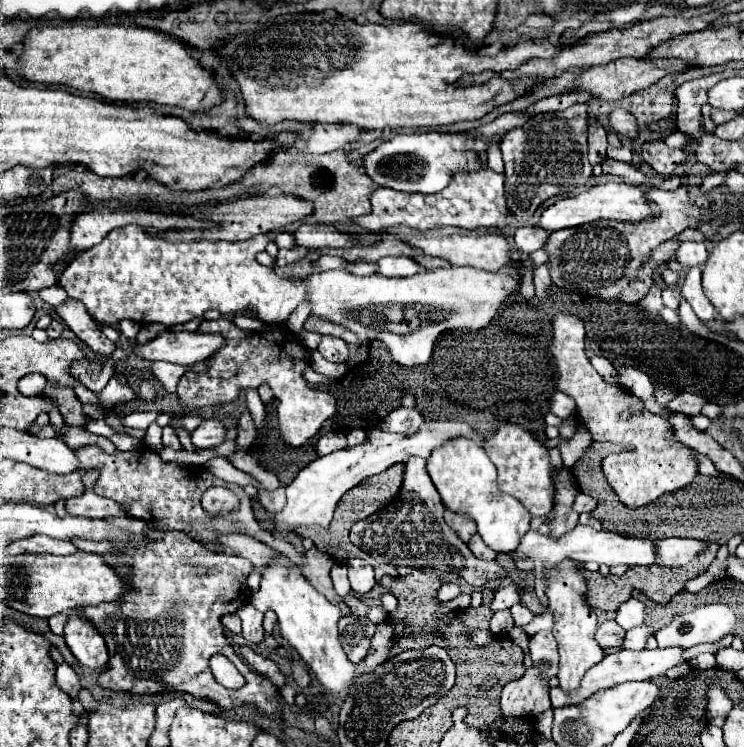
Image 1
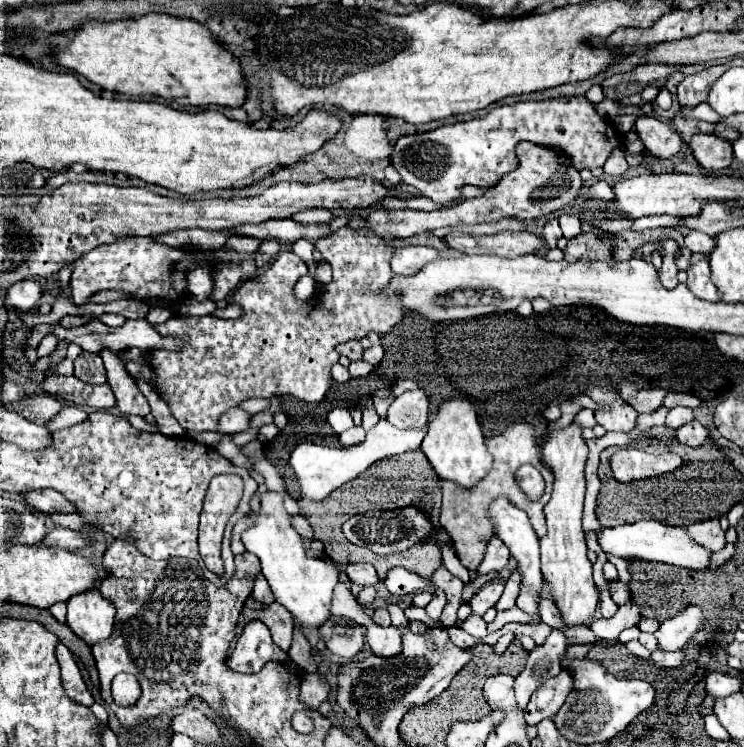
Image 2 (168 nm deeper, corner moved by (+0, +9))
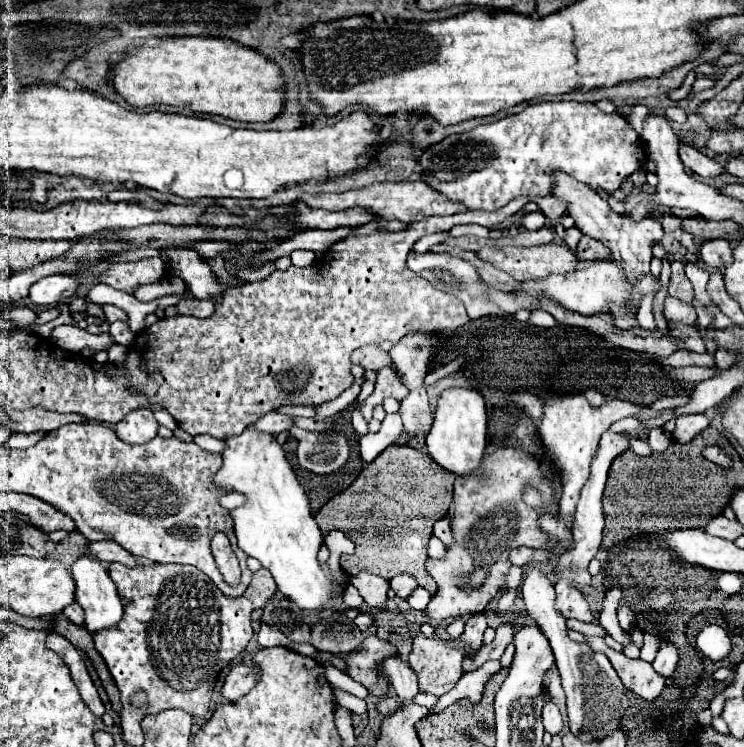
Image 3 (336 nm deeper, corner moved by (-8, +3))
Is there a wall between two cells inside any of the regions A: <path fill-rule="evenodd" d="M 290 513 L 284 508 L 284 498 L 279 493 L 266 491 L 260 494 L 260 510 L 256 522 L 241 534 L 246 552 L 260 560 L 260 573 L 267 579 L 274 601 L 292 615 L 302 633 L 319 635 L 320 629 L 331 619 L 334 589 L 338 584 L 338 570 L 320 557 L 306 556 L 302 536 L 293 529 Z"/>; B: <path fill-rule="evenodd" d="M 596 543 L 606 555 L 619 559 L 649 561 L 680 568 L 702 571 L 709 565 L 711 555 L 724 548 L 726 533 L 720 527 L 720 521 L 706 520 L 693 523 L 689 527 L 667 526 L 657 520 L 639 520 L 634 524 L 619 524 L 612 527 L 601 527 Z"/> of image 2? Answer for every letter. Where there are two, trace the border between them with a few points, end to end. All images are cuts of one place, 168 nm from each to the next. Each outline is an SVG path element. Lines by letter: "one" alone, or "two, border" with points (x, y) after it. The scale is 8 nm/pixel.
A: one
B: two, border (686, 527), (686, 533), (711, 553)

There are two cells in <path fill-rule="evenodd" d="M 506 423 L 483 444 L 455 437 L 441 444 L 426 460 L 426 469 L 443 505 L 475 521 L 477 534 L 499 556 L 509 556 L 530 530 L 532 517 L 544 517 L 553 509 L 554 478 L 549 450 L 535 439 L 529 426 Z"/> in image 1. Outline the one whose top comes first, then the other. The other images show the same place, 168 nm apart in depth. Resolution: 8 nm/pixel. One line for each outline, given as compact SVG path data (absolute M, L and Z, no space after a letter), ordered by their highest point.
M506 423L491 438L483 442L485 452L498 469L497 485L503 493L512 495L522 503L532 517L544 517L553 509L554 478L549 450L544 443L535 439L529 426Z
M462 436L447 440L446 444L431 452L426 460L426 469L446 509L471 517L475 521L477 534L499 556L514 553L524 534L530 530L532 516L518 499L499 489L498 469L487 456L483 444Z

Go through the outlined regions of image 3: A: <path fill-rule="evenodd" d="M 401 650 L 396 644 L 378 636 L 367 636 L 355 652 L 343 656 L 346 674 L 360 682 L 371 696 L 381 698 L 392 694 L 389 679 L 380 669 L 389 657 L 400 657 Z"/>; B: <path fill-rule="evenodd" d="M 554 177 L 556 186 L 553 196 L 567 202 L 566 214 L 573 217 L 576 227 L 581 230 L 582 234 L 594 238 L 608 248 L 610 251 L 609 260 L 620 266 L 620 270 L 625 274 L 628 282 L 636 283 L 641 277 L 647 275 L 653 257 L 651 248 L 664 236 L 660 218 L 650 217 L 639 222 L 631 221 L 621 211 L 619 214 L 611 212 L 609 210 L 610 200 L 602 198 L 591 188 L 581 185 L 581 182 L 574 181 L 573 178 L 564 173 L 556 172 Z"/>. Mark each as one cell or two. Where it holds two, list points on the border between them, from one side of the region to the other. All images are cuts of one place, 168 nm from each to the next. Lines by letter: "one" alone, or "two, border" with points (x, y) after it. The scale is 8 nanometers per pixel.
A: one
B: one

